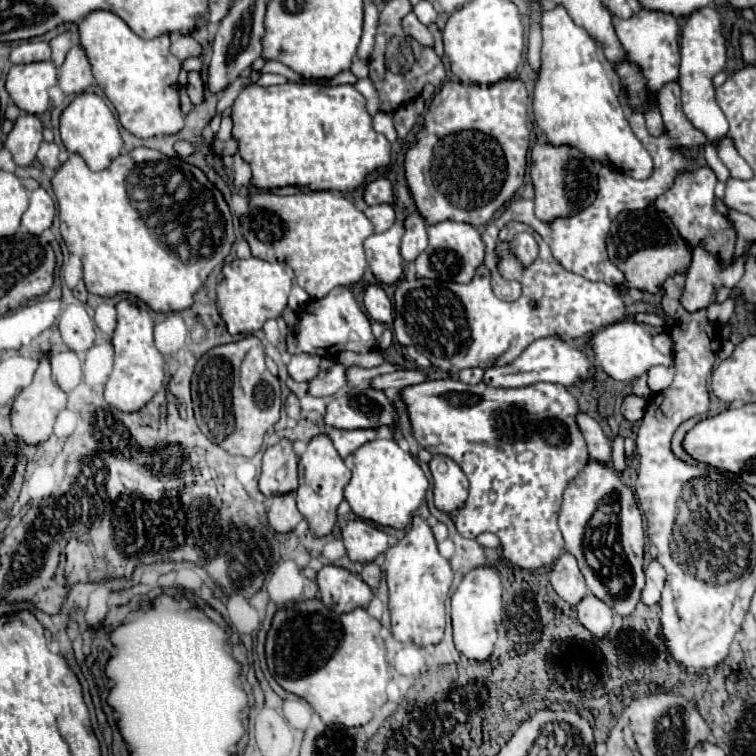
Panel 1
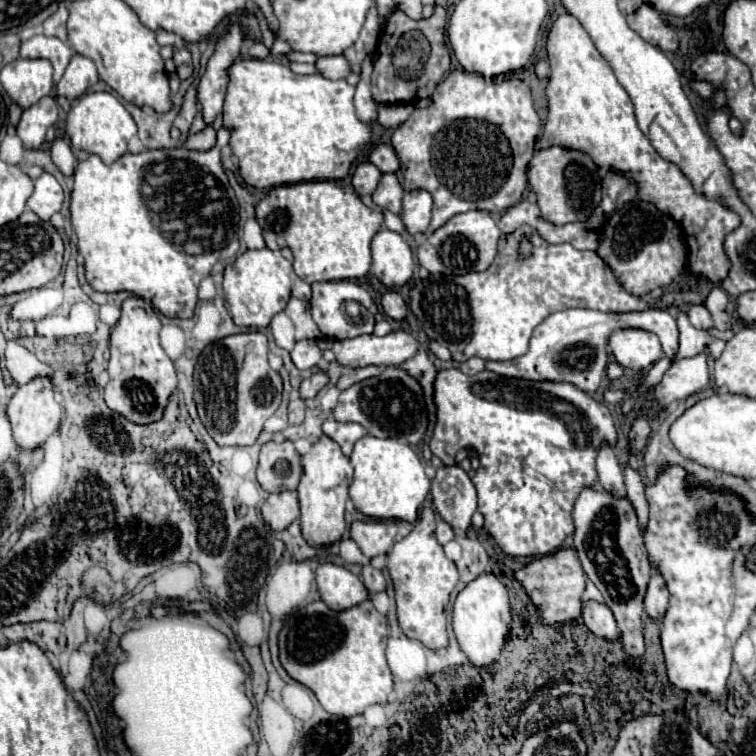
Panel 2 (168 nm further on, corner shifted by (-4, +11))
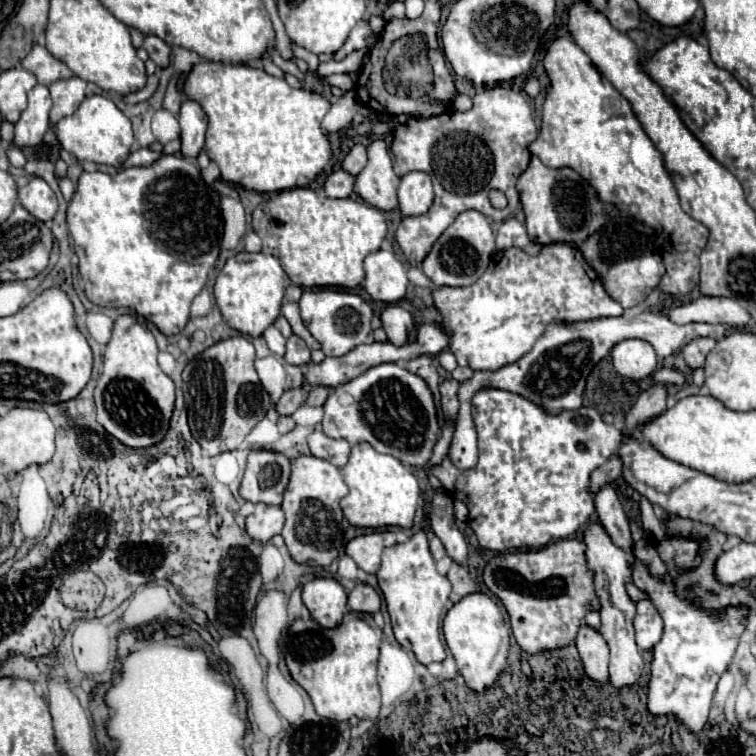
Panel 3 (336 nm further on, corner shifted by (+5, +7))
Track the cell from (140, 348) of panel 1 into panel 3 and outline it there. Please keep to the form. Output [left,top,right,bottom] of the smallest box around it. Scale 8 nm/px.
[95,315,175,449]

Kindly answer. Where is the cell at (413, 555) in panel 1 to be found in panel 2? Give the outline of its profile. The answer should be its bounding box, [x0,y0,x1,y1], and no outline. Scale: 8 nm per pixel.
[388,513,458,651]

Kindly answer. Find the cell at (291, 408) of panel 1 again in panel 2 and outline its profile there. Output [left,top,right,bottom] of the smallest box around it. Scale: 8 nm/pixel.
[288,399,306,425]

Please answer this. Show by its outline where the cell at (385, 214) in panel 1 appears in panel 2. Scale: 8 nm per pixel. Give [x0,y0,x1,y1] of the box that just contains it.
[372,173,404,215]

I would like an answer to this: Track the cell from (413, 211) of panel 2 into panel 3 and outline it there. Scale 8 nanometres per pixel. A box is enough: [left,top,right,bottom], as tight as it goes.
[399,173,433,217]

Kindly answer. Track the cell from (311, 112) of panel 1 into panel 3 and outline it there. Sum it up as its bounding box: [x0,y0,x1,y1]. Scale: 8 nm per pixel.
[185,61,333,193]

